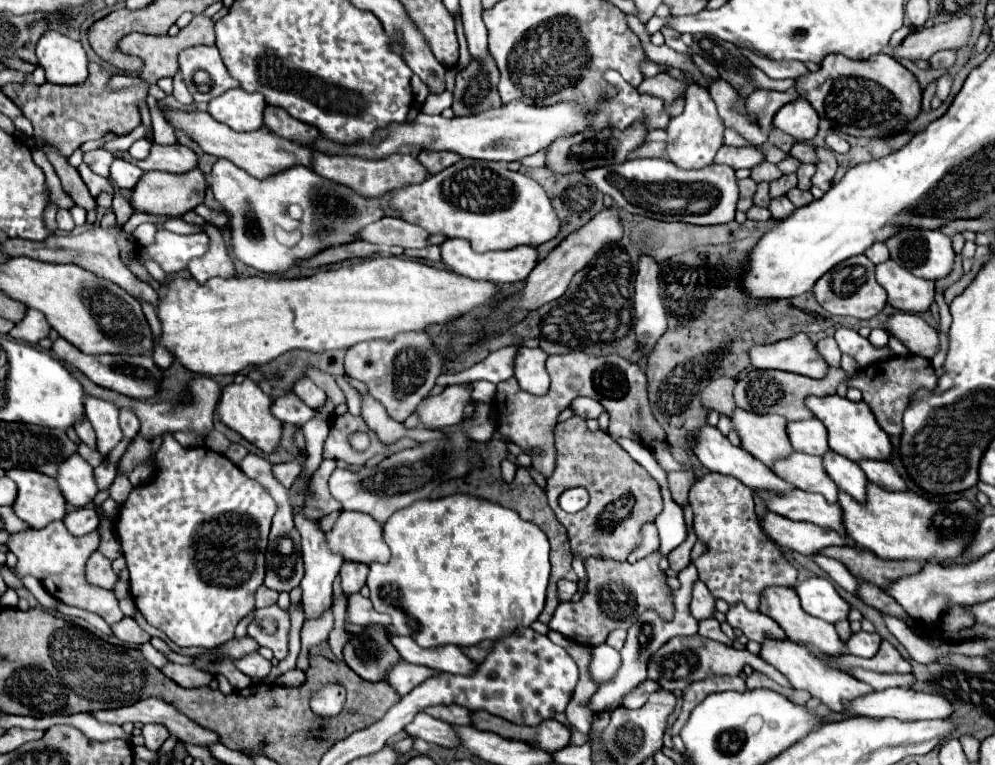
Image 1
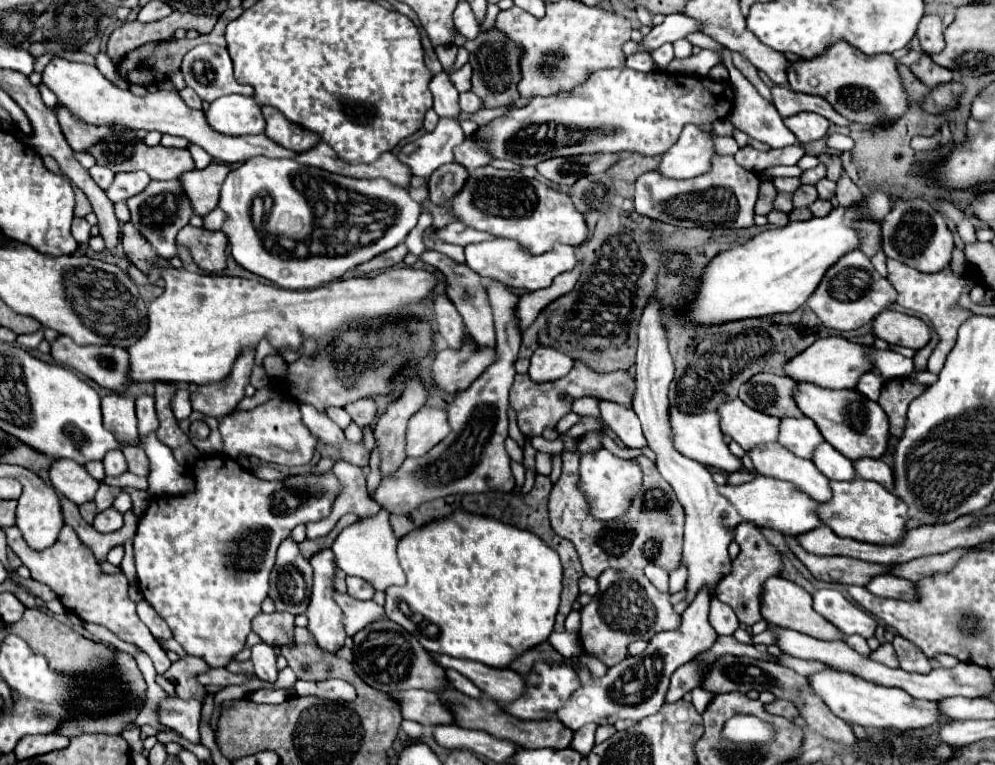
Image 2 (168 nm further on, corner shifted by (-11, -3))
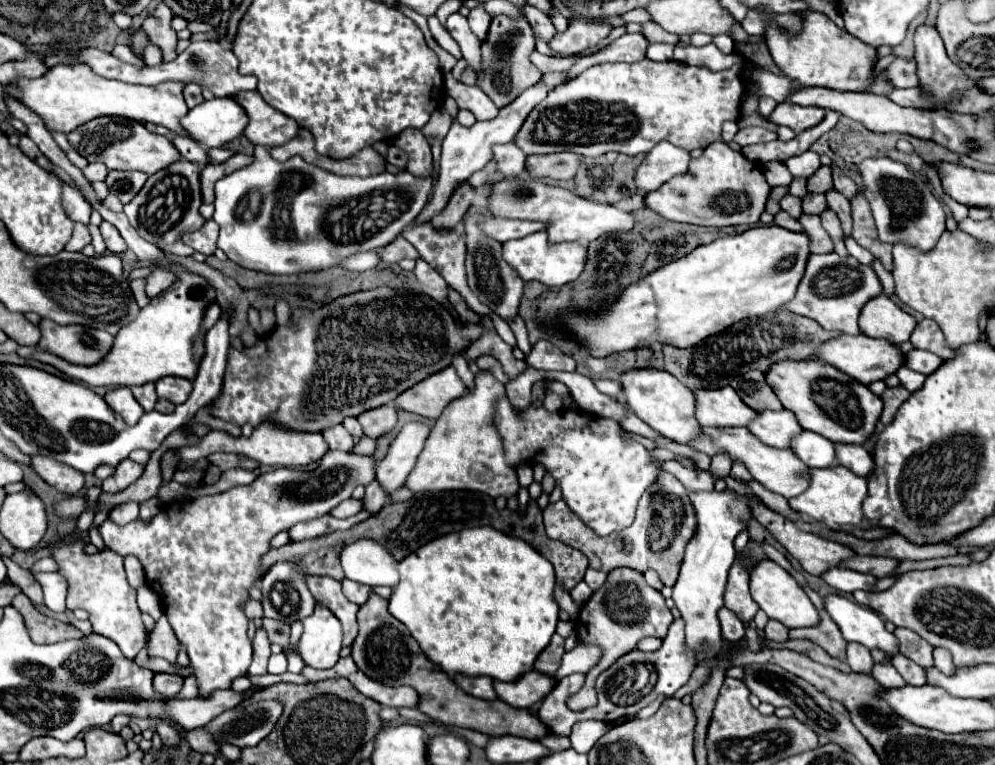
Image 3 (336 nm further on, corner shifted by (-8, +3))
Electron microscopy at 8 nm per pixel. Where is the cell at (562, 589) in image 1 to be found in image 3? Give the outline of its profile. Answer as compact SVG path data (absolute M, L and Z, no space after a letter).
M588 569L588 571L586 571L586 577L584 577L584 581L590 585L590 589L592 589L592 591L598 591L598 589L604 585L606 577L608 577L608 573L604 573L604 571Z

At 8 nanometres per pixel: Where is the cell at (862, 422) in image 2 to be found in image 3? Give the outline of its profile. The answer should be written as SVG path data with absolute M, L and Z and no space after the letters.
M802 359L802 361L778 361L772 363L764 373L766 383L772 387L784 409L792 411L802 429L814 431L832 443L864 443L880 419L882 399L874 395L864 383L858 383L844 371L822 359Z

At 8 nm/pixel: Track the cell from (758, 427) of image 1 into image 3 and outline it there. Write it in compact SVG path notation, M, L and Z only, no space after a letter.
M728 385L722 389L696 389L696 421L706 427L746 427L754 413Z

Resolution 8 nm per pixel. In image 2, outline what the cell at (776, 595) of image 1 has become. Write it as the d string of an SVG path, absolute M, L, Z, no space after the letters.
M771 577L765 581L763 599L761 599L761 615L771 625L783 625L787 629L795 629L795 631L805 633L805 635L815 637L815 639L839 641L845 637L839 629L835 629L835 625L831 625L825 617L819 617L819 613L813 611L811 595L805 589L801 589L799 585L787 581L783 577Z

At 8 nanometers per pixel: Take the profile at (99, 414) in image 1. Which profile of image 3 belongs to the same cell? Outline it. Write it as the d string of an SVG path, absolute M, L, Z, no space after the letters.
M116 387L116 389L110 389L106 395L104 395L104 401L118 413L124 417L126 423L136 423L144 409L140 407L140 403L134 399L132 391L128 387Z

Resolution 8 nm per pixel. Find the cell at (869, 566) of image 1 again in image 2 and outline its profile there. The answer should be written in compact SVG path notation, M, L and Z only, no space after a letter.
M787 537L787 543L795 557L817 577L823 581L837 581L847 585L867 585L873 577L885 575L891 571L889 565L867 563L851 557L819 557L805 551L793 537Z

